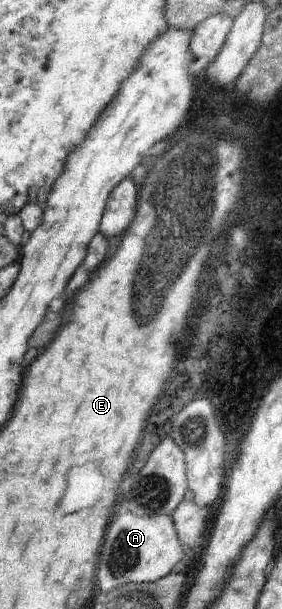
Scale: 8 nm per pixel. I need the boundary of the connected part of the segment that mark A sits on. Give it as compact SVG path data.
M132 513L118 515L110 529L106 529L106 545L98 559L98 589L110 593L126 583L154 583L168 575L170 569L182 559L184 548L180 545L170 516L136 517Z

